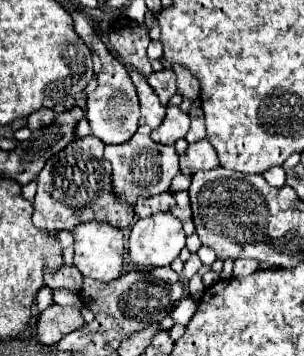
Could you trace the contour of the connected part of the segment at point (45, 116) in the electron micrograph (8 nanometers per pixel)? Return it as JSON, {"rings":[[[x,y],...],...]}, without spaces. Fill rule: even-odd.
{"rings":[[[40,108],[36,112],[32,112],[26,120],[28,120],[28,128],[30,130],[38,130],[38,128],[44,128],[46,124],[52,124],[54,122],[54,116],[56,112],[50,110],[50,108]]]}

